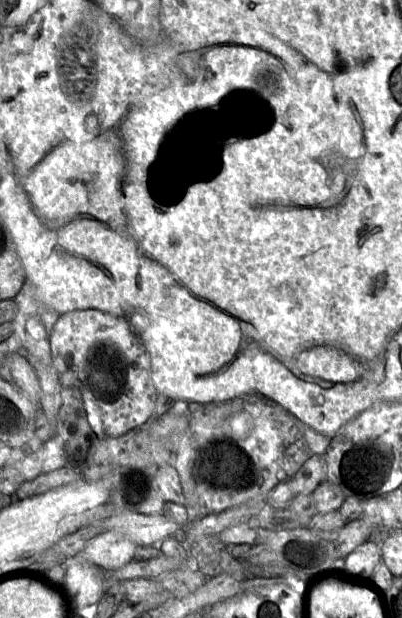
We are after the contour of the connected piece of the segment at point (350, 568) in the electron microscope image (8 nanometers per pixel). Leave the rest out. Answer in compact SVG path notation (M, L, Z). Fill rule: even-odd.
M367 541L356 547L344 559L344 566L337 566L336 569L346 575L373 574L380 560L380 543Z

